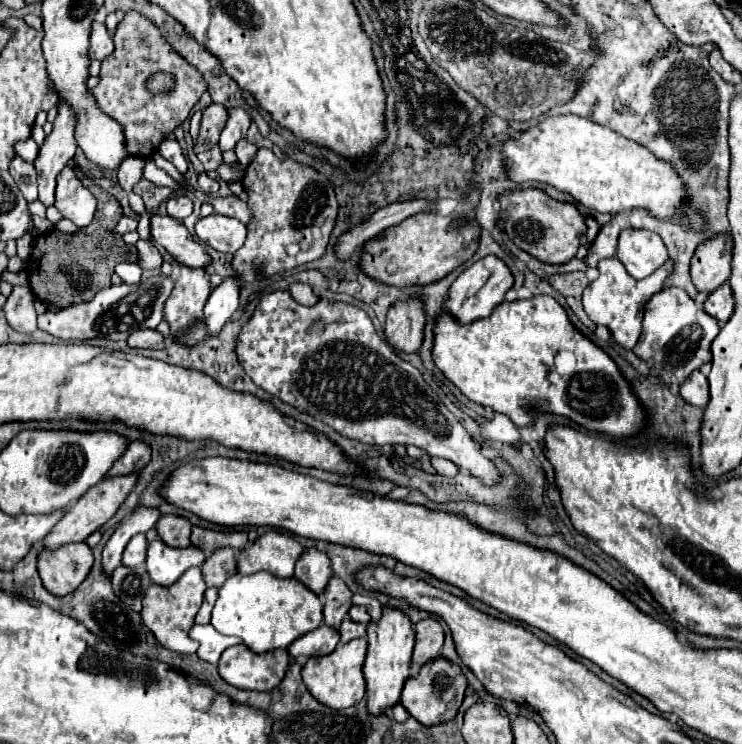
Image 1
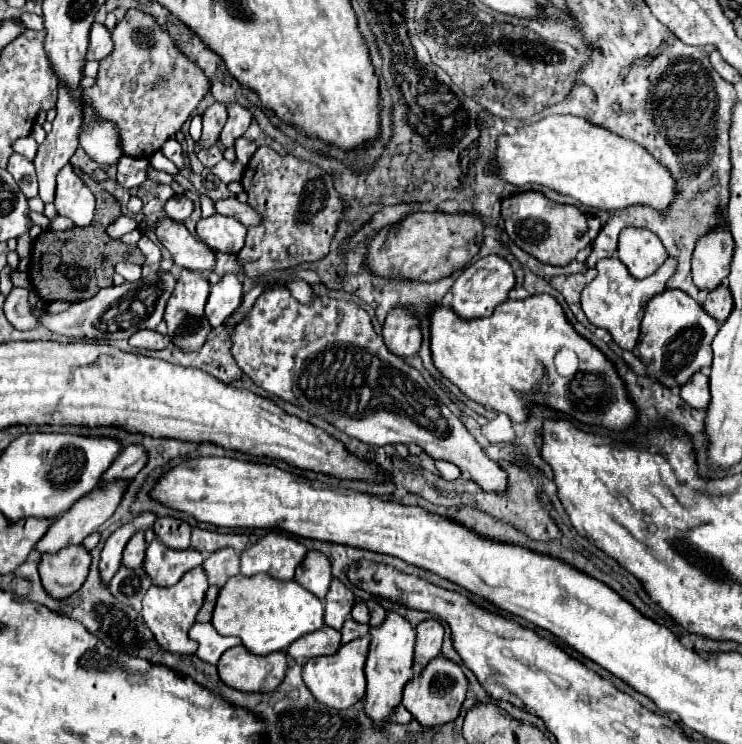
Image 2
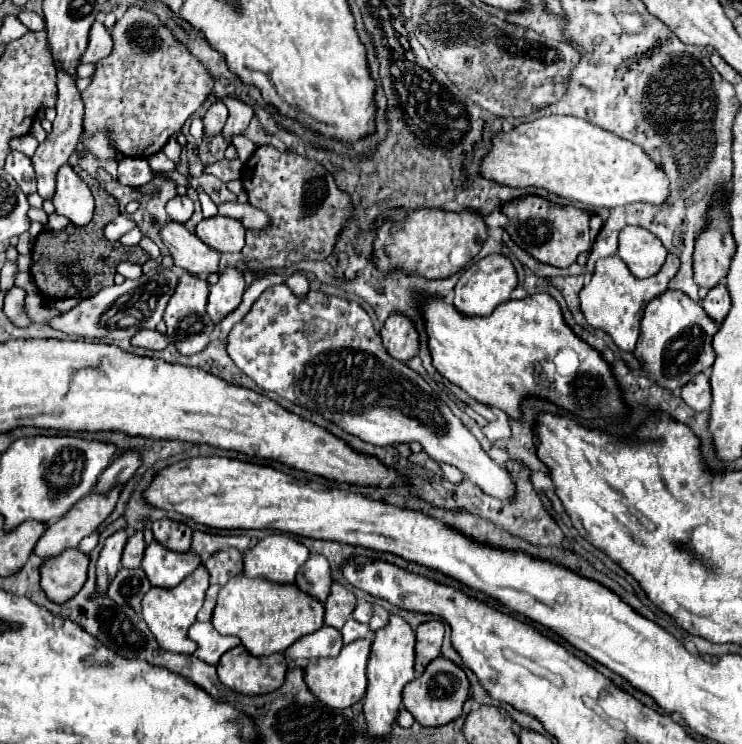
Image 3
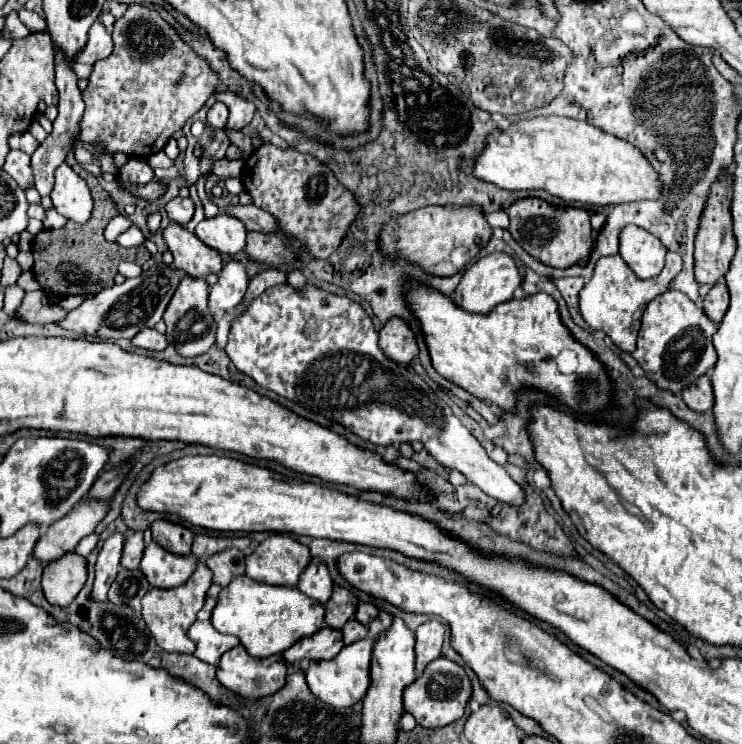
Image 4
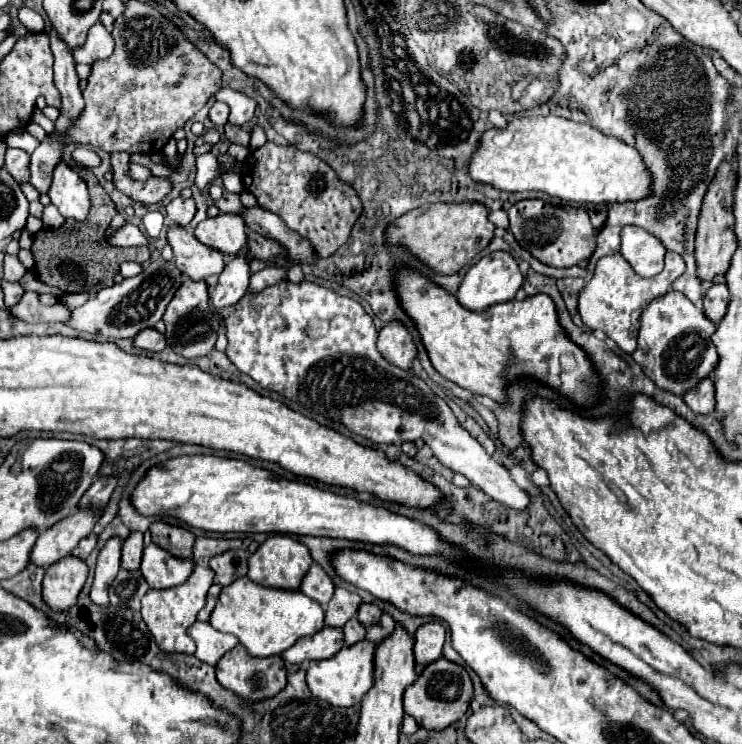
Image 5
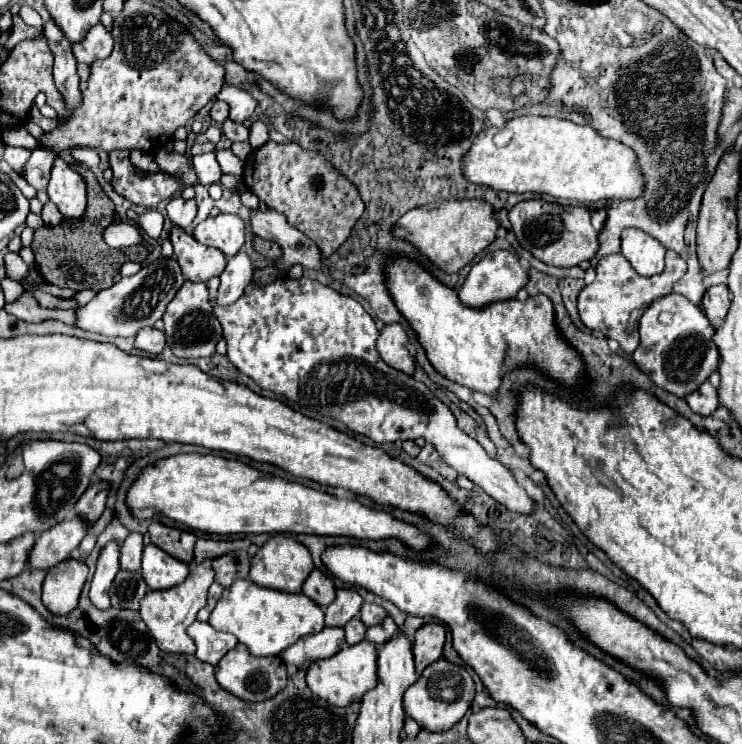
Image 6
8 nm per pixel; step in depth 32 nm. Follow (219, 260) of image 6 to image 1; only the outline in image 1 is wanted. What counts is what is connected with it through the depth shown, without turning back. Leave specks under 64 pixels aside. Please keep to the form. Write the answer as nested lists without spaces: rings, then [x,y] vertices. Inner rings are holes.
[[[156,214],[152,218],[152,236],[182,266],[204,270],[212,264],[212,258],[204,252],[204,248],[198,242],[194,242],[194,238],[180,220],[172,220],[166,214]]]

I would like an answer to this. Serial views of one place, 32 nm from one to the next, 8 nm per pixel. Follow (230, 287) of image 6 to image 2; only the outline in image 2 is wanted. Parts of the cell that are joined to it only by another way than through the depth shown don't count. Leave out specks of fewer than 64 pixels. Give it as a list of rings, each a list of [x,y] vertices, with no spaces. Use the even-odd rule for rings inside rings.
[[[226,274],[218,284],[210,288],[206,302],[206,314],[212,328],[222,326],[242,302],[242,280],[238,274]]]

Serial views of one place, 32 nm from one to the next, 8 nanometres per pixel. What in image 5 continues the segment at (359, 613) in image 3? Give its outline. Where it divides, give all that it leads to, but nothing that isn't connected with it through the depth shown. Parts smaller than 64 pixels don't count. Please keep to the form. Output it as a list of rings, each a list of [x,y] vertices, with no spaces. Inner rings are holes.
[[[362,604],[360,610],[358,610],[358,620],[368,628],[376,622],[380,622],[380,616],[382,616],[382,608],[378,608],[376,604]]]

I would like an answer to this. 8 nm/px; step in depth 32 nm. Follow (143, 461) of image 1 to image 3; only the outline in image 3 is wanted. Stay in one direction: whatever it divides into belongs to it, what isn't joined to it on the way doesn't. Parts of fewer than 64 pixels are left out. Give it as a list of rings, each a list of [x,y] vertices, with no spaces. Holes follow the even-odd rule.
[[[134,450],[126,452],[122,458],[114,460],[114,462],[100,474],[100,480],[96,482],[96,488],[92,488],[92,492],[94,492],[94,494],[108,494],[112,488],[116,488],[116,486],[124,484],[126,480],[130,480],[138,466],[140,466],[140,456],[138,456],[138,452],[134,452]]]

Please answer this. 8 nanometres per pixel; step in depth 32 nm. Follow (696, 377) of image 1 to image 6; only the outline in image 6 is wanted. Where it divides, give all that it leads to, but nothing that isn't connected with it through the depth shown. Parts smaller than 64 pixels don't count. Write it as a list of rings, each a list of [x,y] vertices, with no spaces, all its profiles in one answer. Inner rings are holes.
[[[706,380],[696,392],[692,392],[690,396],[686,396],[688,406],[700,414],[700,416],[710,416],[716,412],[718,408],[718,392],[710,386],[710,382]]]

